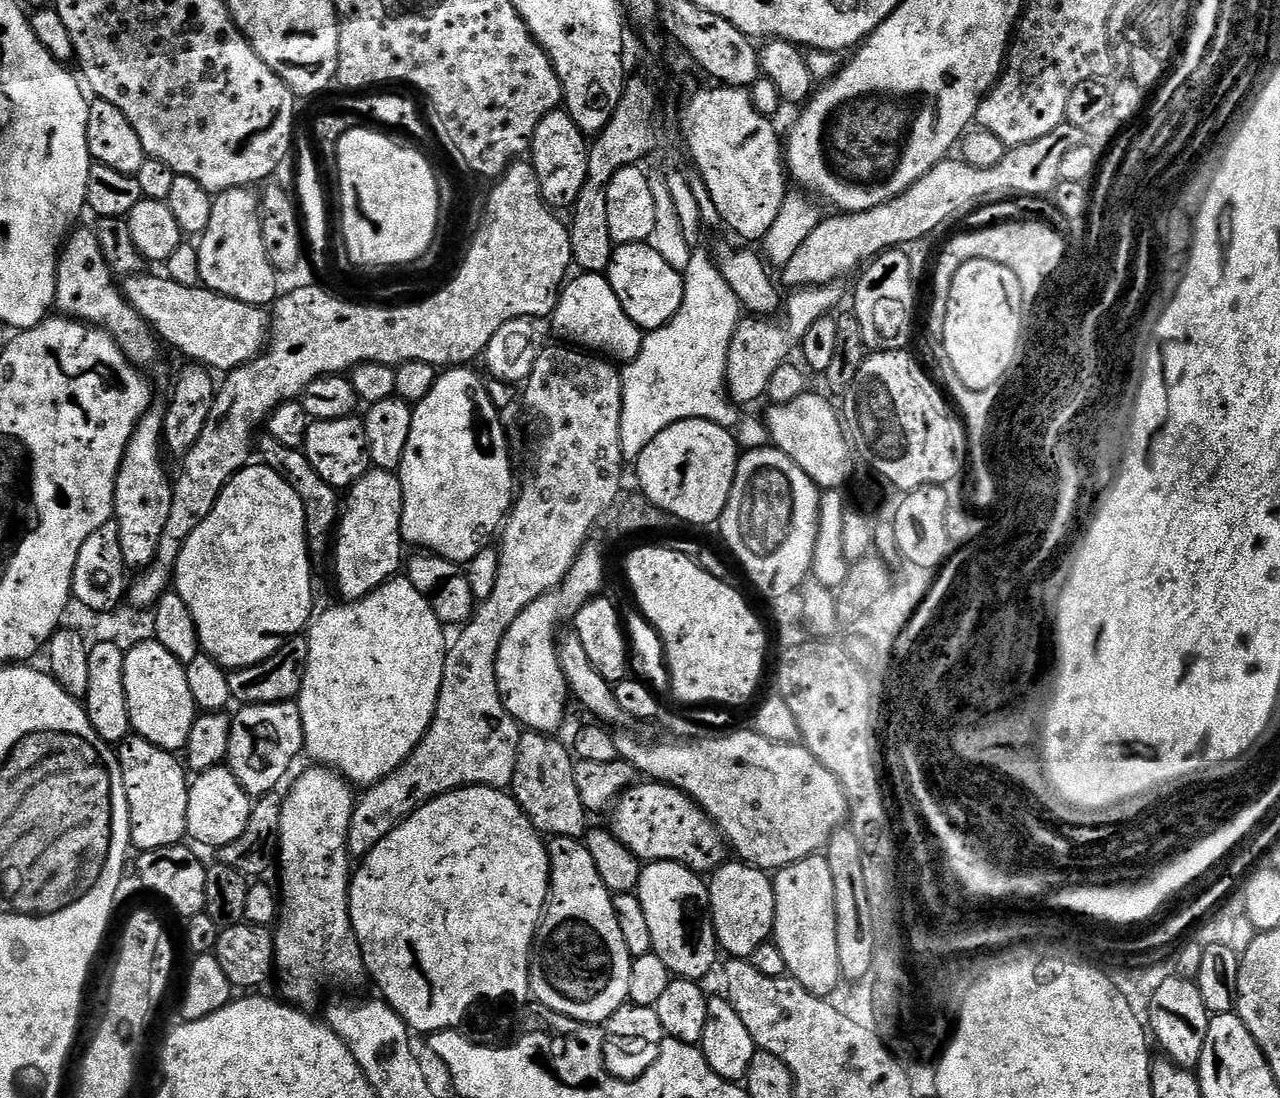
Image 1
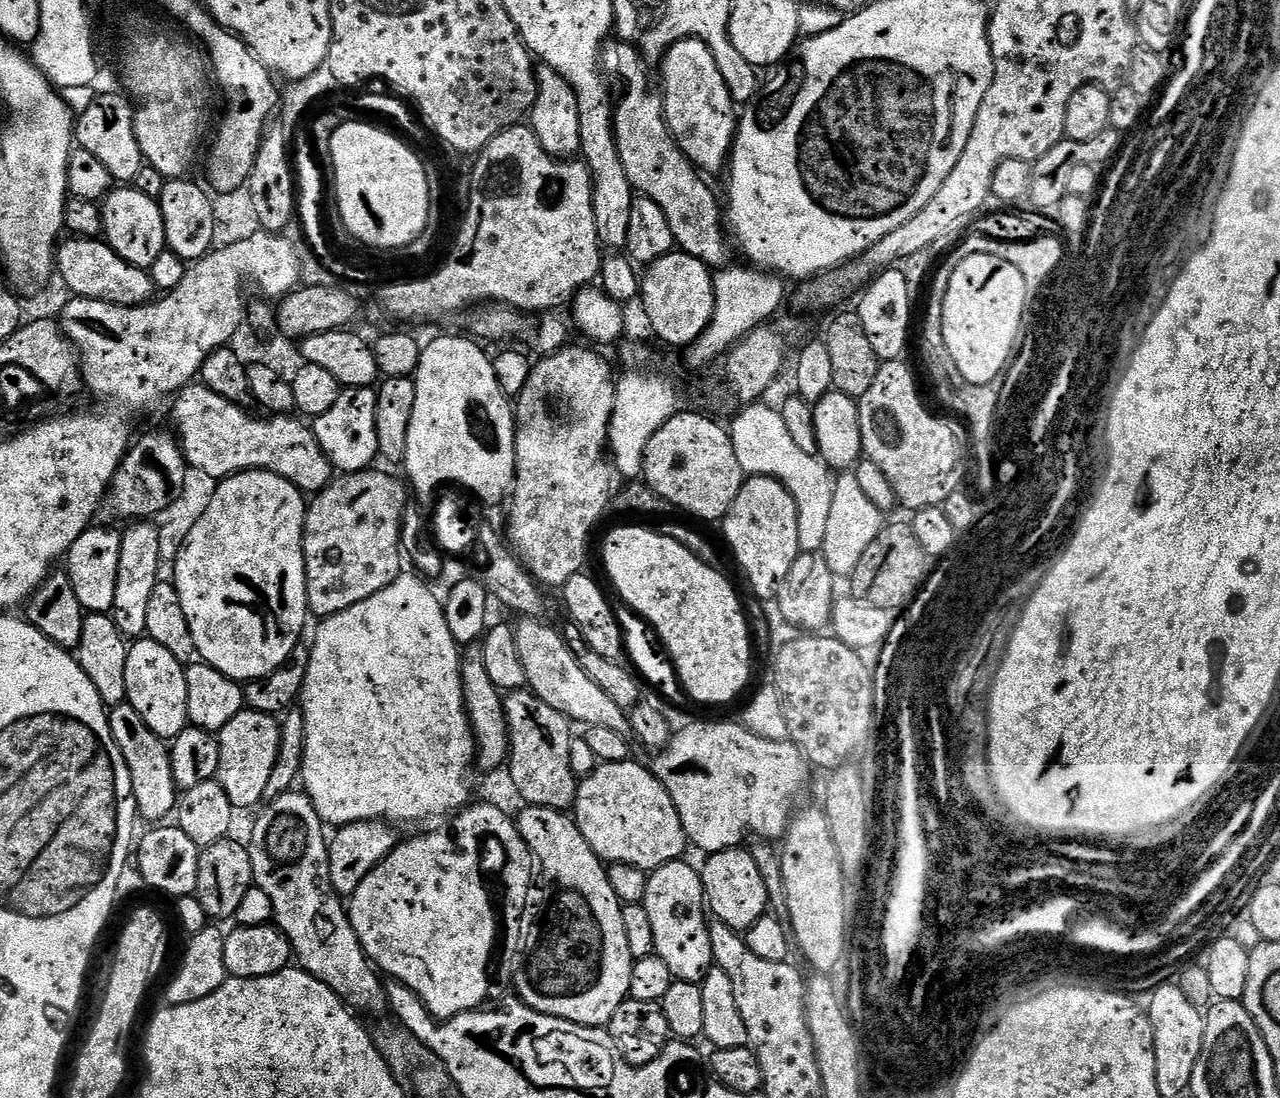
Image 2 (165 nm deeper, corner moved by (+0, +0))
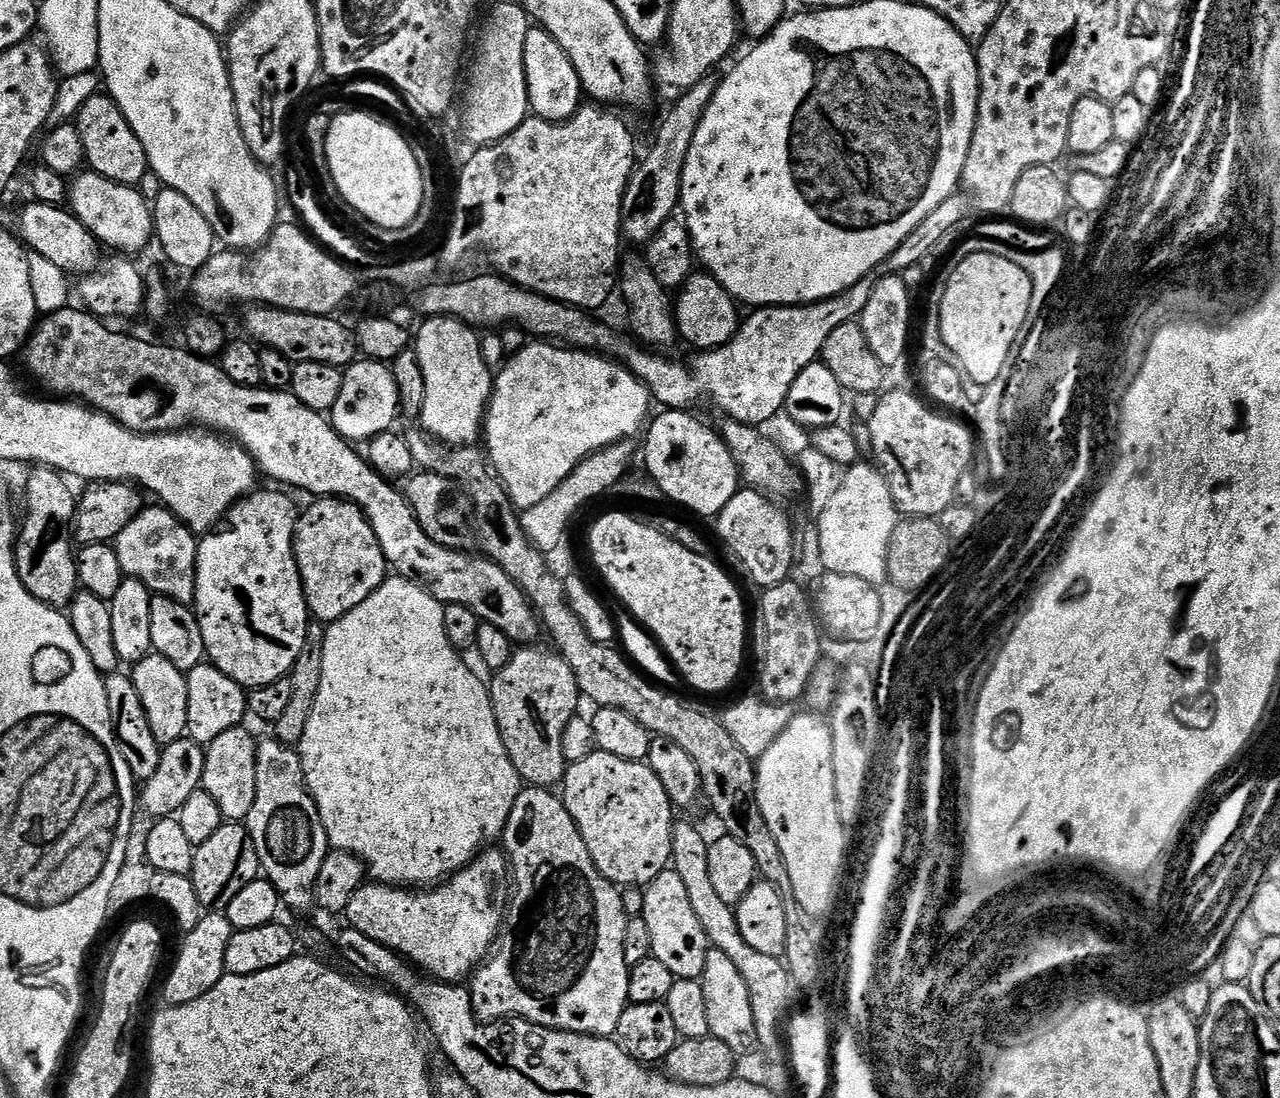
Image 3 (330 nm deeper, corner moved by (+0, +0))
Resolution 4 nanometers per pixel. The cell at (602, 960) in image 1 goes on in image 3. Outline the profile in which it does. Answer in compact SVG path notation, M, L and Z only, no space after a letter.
M521 787L518 798L514 802L514 810L510 810L510 818L504 827L502 848L508 857L511 868L510 880L514 885L511 893L504 923L499 937L484 963L470 977L470 995L472 997L472 1013L481 1022L495 1022L505 1018L529 1020L532 1024L541 1024L543 1028L556 1028L559 1032L580 1032L583 1036L602 1036L612 1038L616 1035L618 1018L622 1018L624 1009L628 1007L628 963L626 954L622 954L622 938L629 922L622 908L621 889L611 884L594 866L594 858L590 858L590 850L586 850L586 842L582 842L582 834L570 818L563 799L555 796L555 791L547 788Z

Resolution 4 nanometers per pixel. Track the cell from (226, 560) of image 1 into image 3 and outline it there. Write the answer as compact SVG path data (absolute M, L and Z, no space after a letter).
M253 490L247 496L243 496L228 511L228 515L224 517L219 527L207 533L196 545L196 599L194 601L194 611L196 621L202 632L204 651L207 659L215 668L222 670L222 674L234 678L234 682L241 684L245 690L270 686L270 682L278 682L291 673L298 654L302 654L302 646L308 641L308 626L310 623L308 603L304 597L304 587L300 581L300 571L292 545L292 536L296 533L297 522L294 512L292 516L292 500L288 496L283 496L280 492L260 491Z

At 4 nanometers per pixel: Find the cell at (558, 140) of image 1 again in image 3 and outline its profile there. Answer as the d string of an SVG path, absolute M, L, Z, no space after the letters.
M539 26L529 27L526 34L526 50L524 51L526 66L526 86L528 87L528 106L533 117L549 120L557 124L568 120L582 107L582 89L578 70L574 70L574 62L566 58L566 50L554 42L552 35Z

